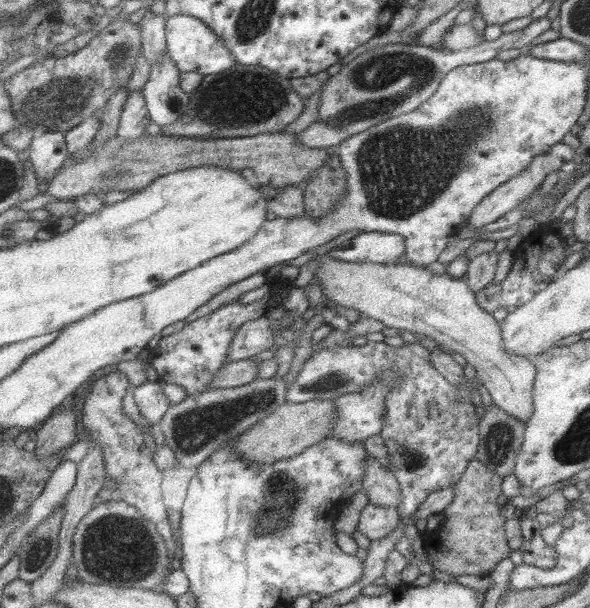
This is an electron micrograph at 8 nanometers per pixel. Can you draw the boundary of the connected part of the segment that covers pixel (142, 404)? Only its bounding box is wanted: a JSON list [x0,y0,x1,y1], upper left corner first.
[133,381,170,427]

